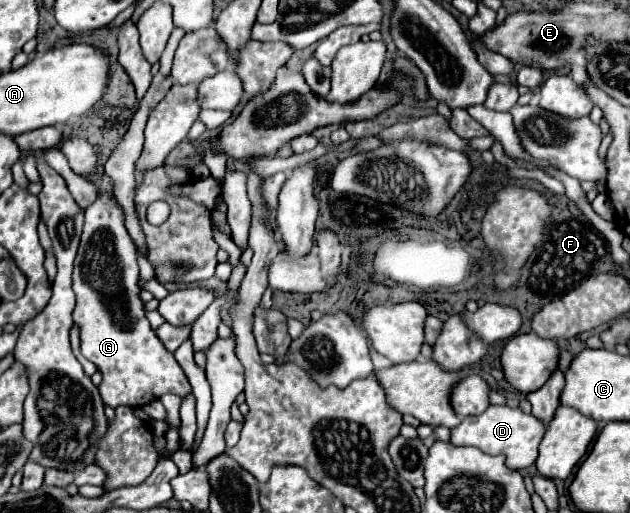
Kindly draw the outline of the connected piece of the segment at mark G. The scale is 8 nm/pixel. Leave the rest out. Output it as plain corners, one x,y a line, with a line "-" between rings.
99,196
85,208
85,224
73,270
73,292
77,296
73,320
81,328
81,352
103,374
99,394
107,406
127,404
141,408
167,392
181,398
191,392
181,366
157,338
145,316
145,302
139,298
135,246
125,230
121,208
105,196

